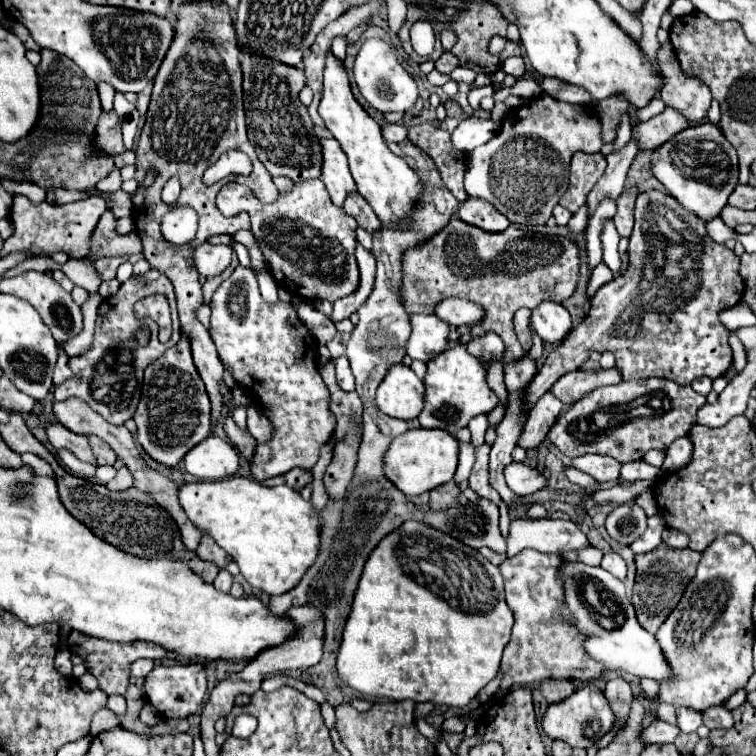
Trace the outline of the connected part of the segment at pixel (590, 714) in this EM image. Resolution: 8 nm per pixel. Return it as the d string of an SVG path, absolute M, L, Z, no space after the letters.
M587 683L581 689L577 689L571 697L551 703L543 715L541 727L549 739L561 739L571 747L591 747L597 743L613 725L615 715L603 695L603 691L595 683Z

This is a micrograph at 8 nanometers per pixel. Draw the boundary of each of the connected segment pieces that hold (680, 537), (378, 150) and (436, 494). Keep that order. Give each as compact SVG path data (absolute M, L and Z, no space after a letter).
M665 529L665 531L663 531L663 541L665 541L669 547L675 547L675 549L687 547L687 535L677 533L675 529Z
M327 53L325 71L323 71L323 93L319 103L319 115L325 121L325 127L331 135L341 143L343 153L349 159L351 175L357 183L357 191L371 203L373 211L385 225L393 225L401 221L421 195L421 183L415 171L405 163L405 159L397 157L389 151L383 135L381 125L359 105L359 101L351 93L349 73L341 59Z
M449 481L449 483L443 483L435 489L431 489L431 499L429 499L429 507L431 511L443 511L443 509L449 509L453 505L459 505L457 501L459 497L459 487Z

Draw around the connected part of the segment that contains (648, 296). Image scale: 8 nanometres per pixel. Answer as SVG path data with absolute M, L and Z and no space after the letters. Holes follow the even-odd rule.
M649 189L637 197L635 203L635 227L629 237L629 267L625 273L605 283L591 297L591 311L587 317L561 341L545 359L543 367L537 371L535 379L529 383L525 401L531 409L535 401L551 389L551 385L565 373L577 371L591 351L613 353L617 359L617 369L623 379L649 379L667 377L679 381L681 385L691 383L699 377L721 377L731 365L729 331L719 323L717 311L721 307L731 307L743 297L743 281L739 277L739 257L725 245L715 243L707 231L705 223L681 209L681 205L667 193ZM643 243L649 243L649 251L643 251Z

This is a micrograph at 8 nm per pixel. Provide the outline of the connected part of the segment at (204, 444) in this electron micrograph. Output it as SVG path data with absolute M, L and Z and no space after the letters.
M211 435L187 451L181 463L187 473L201 481L219 481L239 469L239 453L225 439Z

